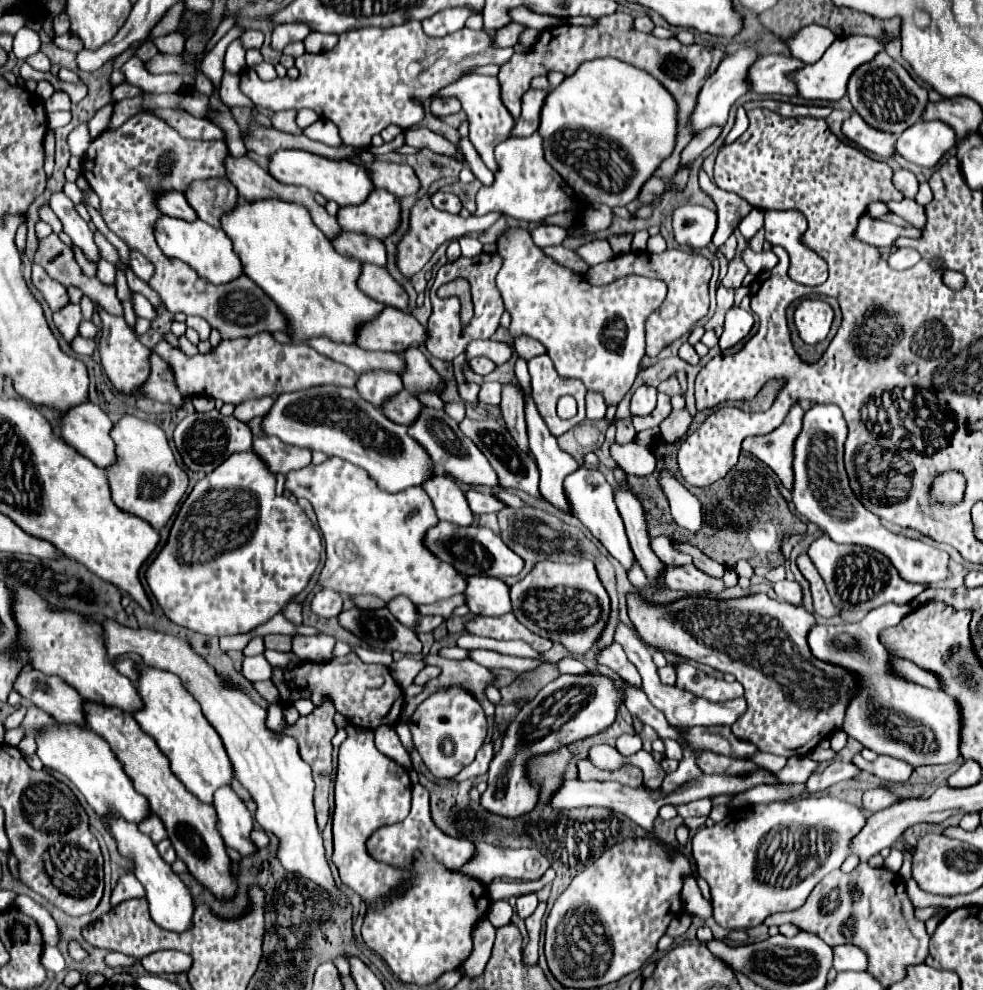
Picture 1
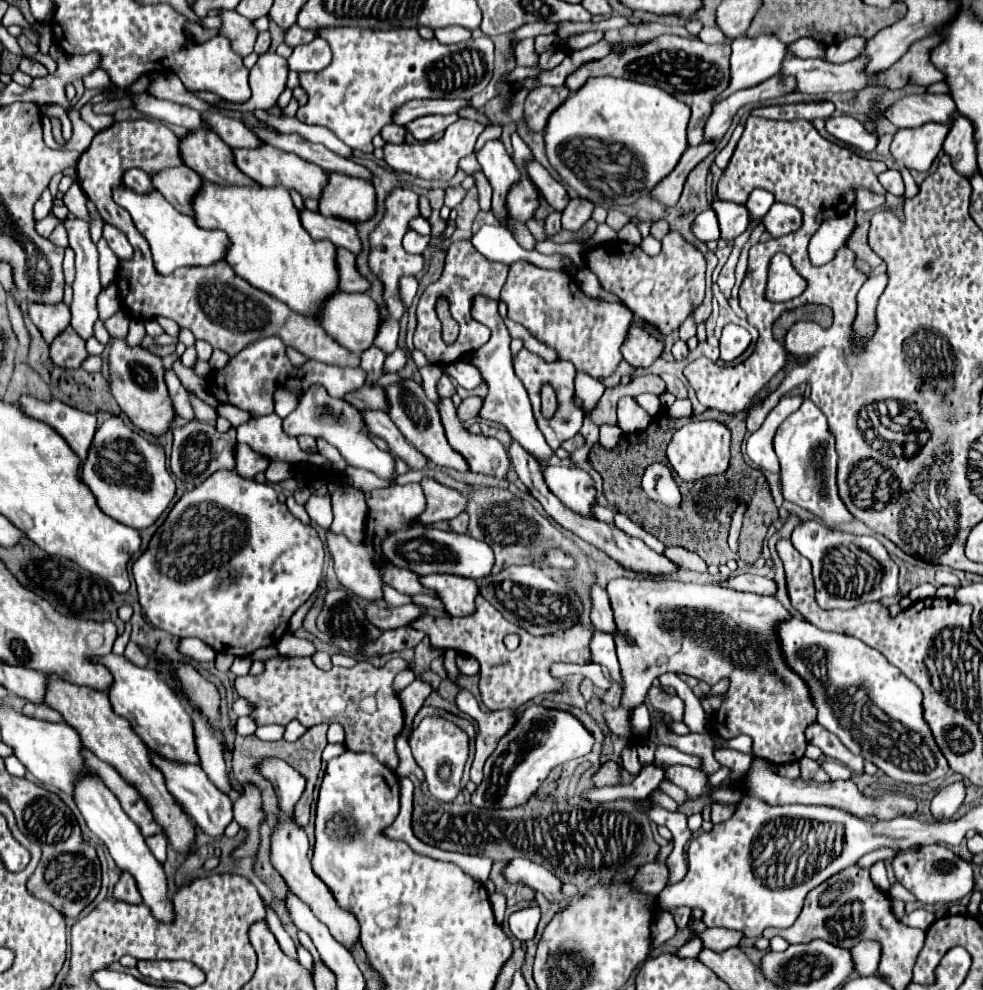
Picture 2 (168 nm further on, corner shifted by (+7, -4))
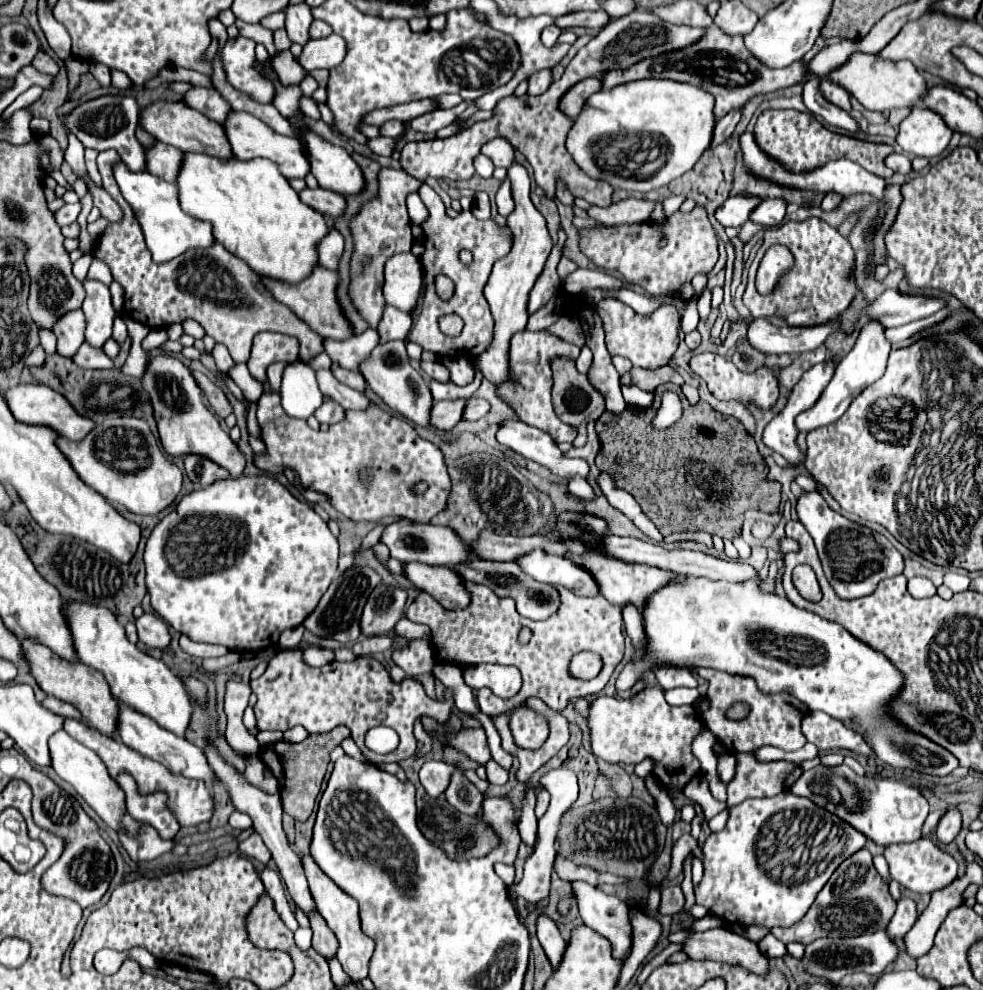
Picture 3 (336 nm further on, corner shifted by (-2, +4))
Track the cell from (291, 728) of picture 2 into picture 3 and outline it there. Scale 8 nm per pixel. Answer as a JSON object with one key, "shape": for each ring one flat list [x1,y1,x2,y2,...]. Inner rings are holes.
{"shape":[[295,726,295,728,287,730,287,732,283,732,283,738,285,738,287,742,301,742,301,740,305,740,307,736,309,736,309,732,307,732,303,726]]}

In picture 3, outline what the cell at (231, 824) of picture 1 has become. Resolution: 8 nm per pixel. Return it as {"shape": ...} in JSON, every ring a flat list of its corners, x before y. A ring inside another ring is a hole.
{"shape":[[119,704,119,738,133,750,137,750,139,754,163,764,165,768,169,768,169,771,173,774,185,776,185,778,191,778,191,780,199,780,199,782,205,782,207,786,213,786,217,782,217,776,215,772,211,770,211,766,207,764,207,758,203,754,201,748,197,748,195,744,191,744,189,740,185,738,179,738,175,736,173,732,157,726,157,722,153,722,151,718,135,712,133,708,125,706,125,704]]}

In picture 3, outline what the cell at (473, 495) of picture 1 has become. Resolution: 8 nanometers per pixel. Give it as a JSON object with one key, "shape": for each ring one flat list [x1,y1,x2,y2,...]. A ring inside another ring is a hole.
{"shape":[[269,392,257,402,257,420,263,432,267,454,255,456,255,464,269,472,283,472,285,468,297,470,305,488,327,494,331,506,351,520,379,522,387,516,403,516,413,522,429,522,435,514,447,508,447,498,451,496,451,478,447,474,441,450,435,444,419,438,407,420,387,414,377,404,367,410,347,410,347,418,343,422,333,424,327,432,321,432,311,430,305,420,287,416,279,404,279,392],[419,480,425,480,429,488,425,494,415,496,409,488]]}

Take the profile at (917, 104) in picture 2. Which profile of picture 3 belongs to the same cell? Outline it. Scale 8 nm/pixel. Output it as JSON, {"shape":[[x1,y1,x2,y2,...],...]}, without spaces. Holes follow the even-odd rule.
{"shape":[[853,54,847,64,843,64,839,70,831,72,827,78,831,82,841,84,845,90,849,90,867,110,893,110,893,108,915,108,923,106,923,98,927,96,927,84,923,76,913,68,909,60,901,62,887,62,879,60,871,54]]}

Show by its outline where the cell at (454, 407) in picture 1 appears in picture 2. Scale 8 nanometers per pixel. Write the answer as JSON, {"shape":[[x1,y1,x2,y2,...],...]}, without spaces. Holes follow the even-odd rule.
{"shape":[[428,364,428,366,422,366,422,368,418,368,418,370,420,370,420,376,422,376,422,388,426,390,426,396,428,396,432,402,438,402,436,382,438,382,438,378,442,376,442,368,436,366,436,364]]}

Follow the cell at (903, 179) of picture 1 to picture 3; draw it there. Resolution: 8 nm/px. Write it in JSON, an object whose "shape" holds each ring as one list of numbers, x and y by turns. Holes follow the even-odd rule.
{"shape":[[891,154,887,160,885,160,887,168,891,168,893,172,901,172,901,174,909,174,911,172,911,160,903,154]]}

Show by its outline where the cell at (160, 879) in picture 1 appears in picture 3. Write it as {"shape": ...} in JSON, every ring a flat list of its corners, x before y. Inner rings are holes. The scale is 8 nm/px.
{"shape":[[59,730,57,734,53,734,49,738,49,750,51,750,51,766,53,766,53,770,77,790,77,794,101,816,101,820,111,830,115,830,117,834,125,832,127,836,139,834,143,822,139,822,139,820,131,818,131,814,127,814,125,794,123,794,121,786,115,782,115,778,111,778,107,774,107,768,103,766,103,762,91,750,87,750,87,746,79,744,65,730]]}

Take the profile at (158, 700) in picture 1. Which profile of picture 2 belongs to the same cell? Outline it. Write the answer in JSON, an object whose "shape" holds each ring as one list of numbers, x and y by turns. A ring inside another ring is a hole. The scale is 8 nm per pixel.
{"shape":[[116,654,96,656,94,662,106,666,114,676,112,686,108,688,112,710,130,722,132,730,142,738,142,742,150,750,166,758,174,758,178,762,198,764,198,754,194,752,194,728,184,708,184,702,178,694,170,690,170,686,166,686,166,682,158,676,154,668,140,668,126,660,124,656]]}

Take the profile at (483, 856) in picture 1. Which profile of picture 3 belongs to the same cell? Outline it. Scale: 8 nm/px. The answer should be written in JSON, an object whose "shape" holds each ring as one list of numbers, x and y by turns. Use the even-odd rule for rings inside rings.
{"shape":[[581,880,571,882,571,892,575,894,583,922,611,940,615,958,629,956,631,922,627,904,617,896,609,896]]}

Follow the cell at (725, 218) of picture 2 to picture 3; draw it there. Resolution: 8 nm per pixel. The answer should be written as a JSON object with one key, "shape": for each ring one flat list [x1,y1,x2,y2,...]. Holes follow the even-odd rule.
{"shape":[[761,200,761,204,751,212,751,222,763,226,777,226,785,216,785,200]]}

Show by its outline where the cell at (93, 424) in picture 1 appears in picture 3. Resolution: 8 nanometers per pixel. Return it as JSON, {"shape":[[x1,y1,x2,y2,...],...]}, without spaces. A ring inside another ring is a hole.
{"shape":[[19,384,11,390,5,392,5,398,7,398,7,404,13,412,13,416,19,420,19,422,25,422,25,424,45,424,45,426,51,426,53,430,57,430,63,438,69,438,73,442,81,442,95,426,95,422,91,418,85,418,81,414,75,414,75,408,69,406,67,398,63,398,59,392,51,390,49,386,45,384]]}

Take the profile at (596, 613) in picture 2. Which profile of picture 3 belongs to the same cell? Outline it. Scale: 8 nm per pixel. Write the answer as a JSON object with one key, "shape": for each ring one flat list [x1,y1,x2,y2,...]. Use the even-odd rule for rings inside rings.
{"shape":[[533,550,531,554,521,556,517,562,529,576,533,576,539,582,567,586,569,590,575,590,575,594,583,596,599,594,595,578,591,578,591,574,587,574,587,570,583,570,581,566,575,566,571,558,549,556,543,550]]}

